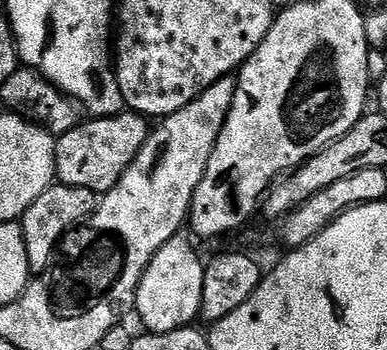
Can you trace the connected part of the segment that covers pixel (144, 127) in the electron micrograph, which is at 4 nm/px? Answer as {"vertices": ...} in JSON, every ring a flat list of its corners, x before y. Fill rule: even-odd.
{"vertices":[[124,111,115,117,84,120,55,142,56,178,69,187,85,187,97,195,107,193,117,187,121,175,137,159,148,132,148,118,141,113]]}

